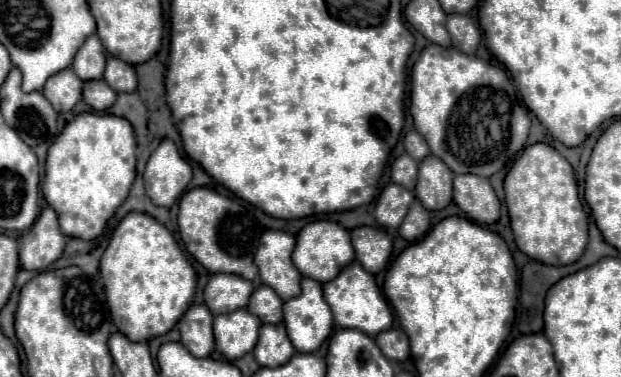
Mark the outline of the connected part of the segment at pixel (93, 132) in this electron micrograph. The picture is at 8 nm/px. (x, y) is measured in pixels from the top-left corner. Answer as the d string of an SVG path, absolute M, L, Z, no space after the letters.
M81 113L71 123L65 125L61 135L47 151L45 181L41 185L45 201L59 215L59 227L63 235L91 241L103 233L107 221L113 217L117 207L127 199L129 189L135 181L135 163L137 163L135 149L137 143L135 143L133 127L123 117L115 117L107 113Z

